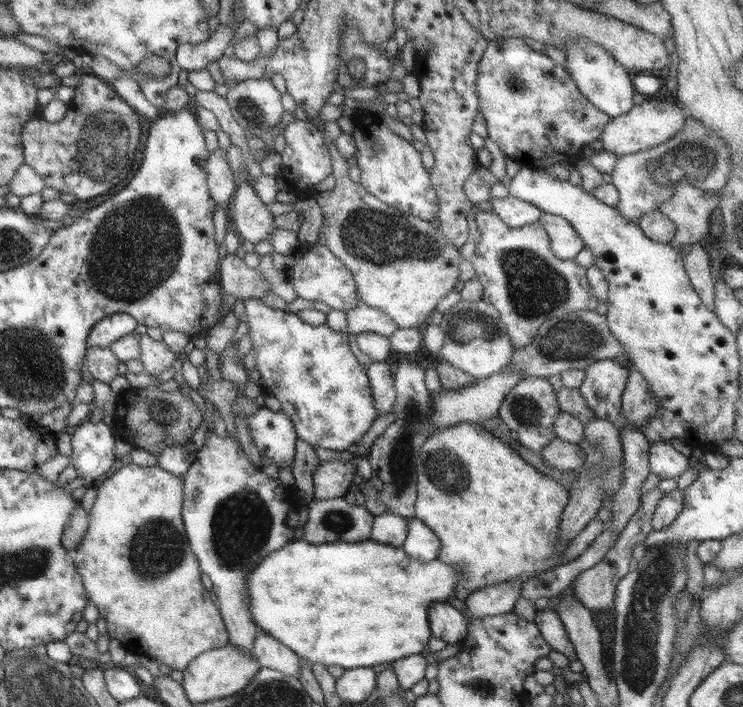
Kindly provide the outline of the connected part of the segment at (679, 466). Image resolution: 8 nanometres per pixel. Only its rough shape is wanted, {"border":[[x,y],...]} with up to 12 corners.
{"border":[[652,442],[651,472],[662,479],[680,476],[692,457],[669,442]]}

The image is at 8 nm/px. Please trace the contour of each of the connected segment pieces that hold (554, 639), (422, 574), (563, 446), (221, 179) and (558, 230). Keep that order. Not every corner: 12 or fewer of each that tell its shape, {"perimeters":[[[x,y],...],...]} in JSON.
{"perimeters":[[[548,607],[535,623],[551,650],[577,660],[560,615]],[[288,541],[257,628],[355,669],[422,654],[462,575],[402,546]],[[554,438],[540,452],[550,466],[582,470],[578,445]],[[218,147],[204,164],[217,207],[229,206],[237,189],[227,152]],[[565,218],[540,221],[558,258],[574,259],[584,241]]]}

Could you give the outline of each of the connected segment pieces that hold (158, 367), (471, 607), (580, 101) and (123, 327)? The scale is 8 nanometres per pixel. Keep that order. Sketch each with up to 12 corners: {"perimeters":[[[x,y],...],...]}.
{"perimeters":[[[140,334],[144,372],[156,377],[172,367],[178,354],[164,341]],[[517,578],[465,598],[466,620],[513,612]],[[524,39],[478,67],[488,138],[571,166],[613,119]],[[124,312],[99,320],[88,346],[109,347],[135,332],[137,322]]]}

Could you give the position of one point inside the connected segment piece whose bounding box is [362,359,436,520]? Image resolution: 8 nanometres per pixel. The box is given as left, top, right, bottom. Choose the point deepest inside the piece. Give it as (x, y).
(392, 488)

